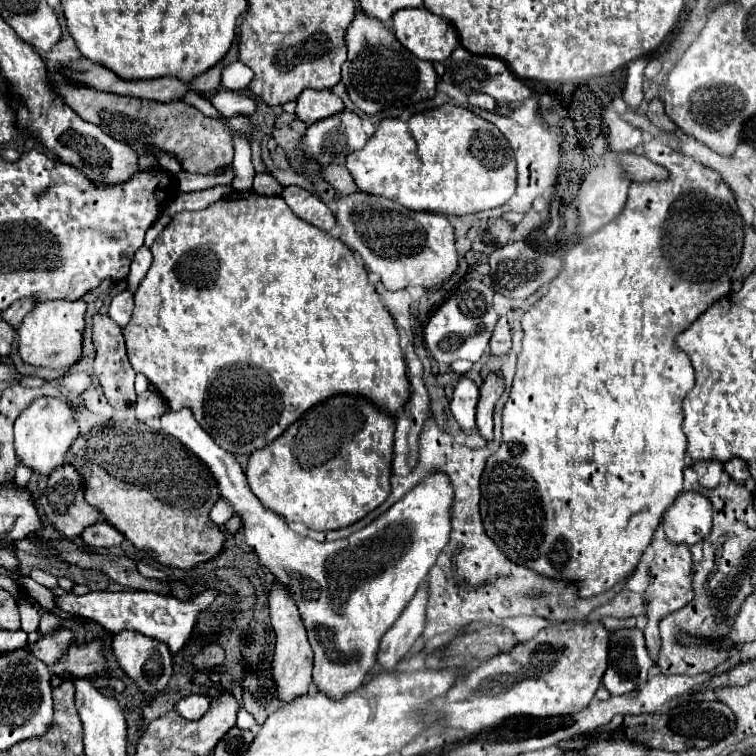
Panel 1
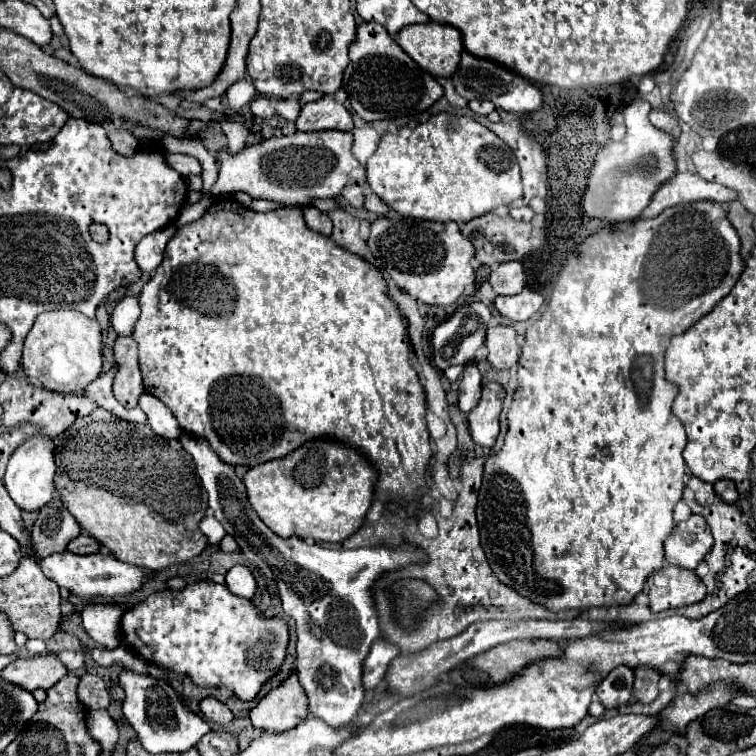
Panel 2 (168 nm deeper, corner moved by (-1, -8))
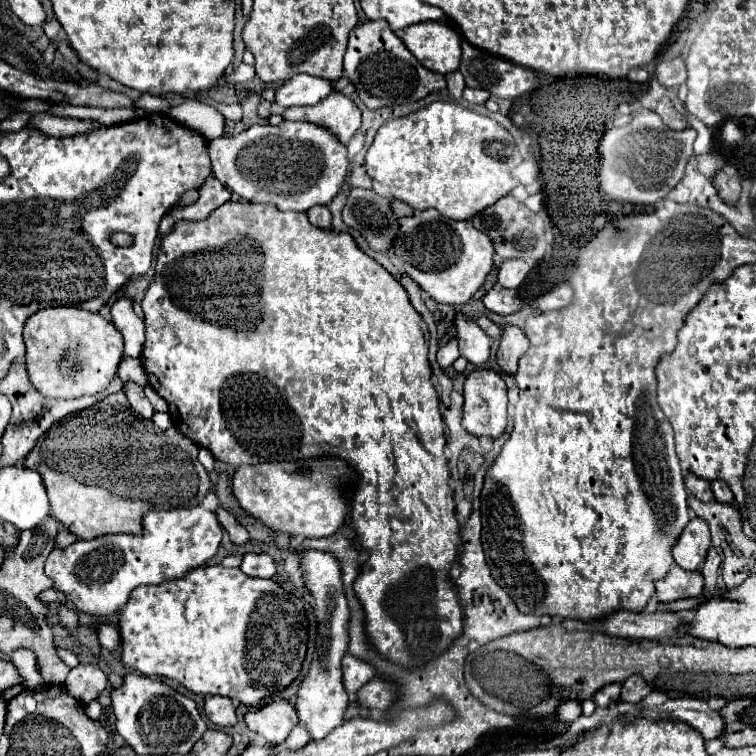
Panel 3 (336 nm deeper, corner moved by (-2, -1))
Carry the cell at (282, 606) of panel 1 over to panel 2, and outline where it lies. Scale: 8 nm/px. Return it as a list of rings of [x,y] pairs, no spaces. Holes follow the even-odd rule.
[[[292,673],[280,687],[272,689],[250,709],[252,725],[270,733],[284,733],[288,729],[294,729],[306,717],[306,693],[298,683],[296,673]]]

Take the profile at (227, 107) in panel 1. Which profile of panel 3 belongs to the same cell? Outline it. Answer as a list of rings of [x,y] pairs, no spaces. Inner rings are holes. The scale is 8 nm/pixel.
[[[299,74],[275,90],[275,102],[281,108],[309,106],[329,96],[331,90],[333,90],[333,84],[329,80],[321,80],[309,74]]]

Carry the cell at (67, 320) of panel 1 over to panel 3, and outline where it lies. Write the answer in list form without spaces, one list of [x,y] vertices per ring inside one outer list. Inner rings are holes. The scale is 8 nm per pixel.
[[[55,306],[35,312],[25,328],[27,374],[31,384],[47,398],[79,398],[101,392],[117,372],[123,358],[123,338],[101,314],[73,306]]]

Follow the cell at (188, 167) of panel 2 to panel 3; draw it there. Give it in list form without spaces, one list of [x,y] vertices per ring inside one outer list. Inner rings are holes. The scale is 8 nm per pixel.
[[[215,176],[205,180],[205,184],[201,186],[199,194],[201,196],[199,196],[199,200],[195,204],[191,204],[191,206],[177,206],[175,210],[171,210],[161,220],[159,236],[167,236],[173,230],[173,226],[177,222],[181,222],[181,220],[203,220],[203,218],[207,218],[215,208],[219,208],[221,204],[225,204],[231,198],[229,190]]]

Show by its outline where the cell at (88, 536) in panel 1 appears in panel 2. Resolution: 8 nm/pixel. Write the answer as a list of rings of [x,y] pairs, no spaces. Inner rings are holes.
[[[78,535],[76,539],[72,539],[66,547],[72,553],[90,553],[90,551],[100,551],[98,543],[94,543],[94,539],[90,539],[88,535]]]

